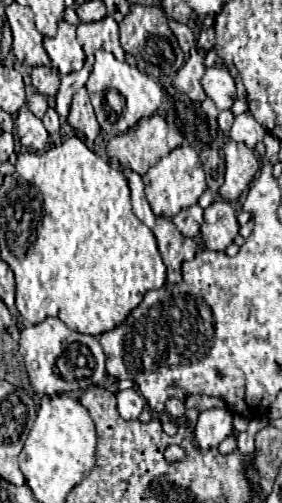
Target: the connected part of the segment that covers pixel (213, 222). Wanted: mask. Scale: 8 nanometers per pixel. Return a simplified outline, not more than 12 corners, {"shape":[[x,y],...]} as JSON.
{"shape":[[224,199],[204,209],[204,249],[224,251],[238,235]]}

